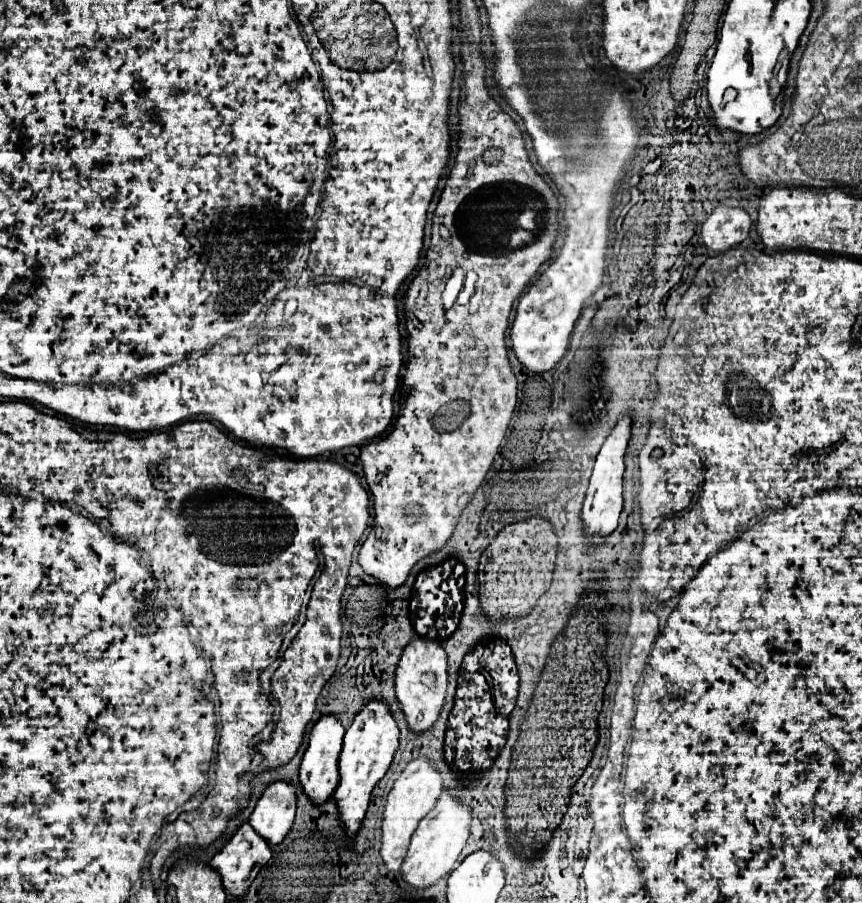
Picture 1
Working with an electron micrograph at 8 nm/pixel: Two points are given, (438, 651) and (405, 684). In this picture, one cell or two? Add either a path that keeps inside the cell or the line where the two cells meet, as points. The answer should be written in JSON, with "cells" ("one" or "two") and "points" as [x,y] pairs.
{"cells":"one","points":[[420,667]]}

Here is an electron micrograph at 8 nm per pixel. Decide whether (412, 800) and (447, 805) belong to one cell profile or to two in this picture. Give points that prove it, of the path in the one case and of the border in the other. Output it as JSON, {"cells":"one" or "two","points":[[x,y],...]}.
{"cells":"two","points":[[399,873],[404,863],[412,834],[416,831],[422,818],[425,818],[436,807],[442,792]]}

